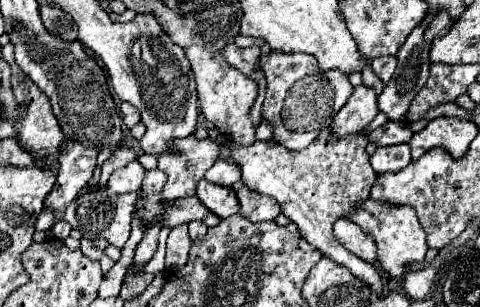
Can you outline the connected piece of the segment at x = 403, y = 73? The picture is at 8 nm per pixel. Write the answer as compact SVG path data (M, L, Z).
M425 17L425 19L421 21L421 25L417 25L417 27L409 33L407 41L403 43L403 47L401 47L399 53L397 53L397 69L395 69L395 75L391 77L391 81L385 85L383 93L381 93L379 99L377 99L379 111L385 113L389 121L403 121L403 115L407 113L407 107L409 107L413 95L417 95L417 91L423 87L423 83L425 83L427 77L429 77L429 63L431 63L431 61L429 61L429 47L423 43L423 31L427 29L427 23L429 23L429 21L431 21L431 19Z

